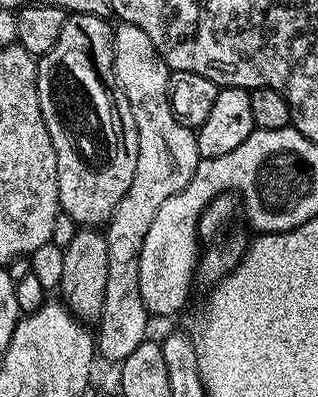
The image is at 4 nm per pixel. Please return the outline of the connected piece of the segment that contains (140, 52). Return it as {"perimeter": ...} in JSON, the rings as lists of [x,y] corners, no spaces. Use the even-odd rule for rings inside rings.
{"perimeter":[[[128,24],[118,27],[113,30],[113,71],[117,87],[123,92],[131,108],[131,116],[135,116],[139,156],[131,188],[127,188],[123,200],[119,200],[113,217],[103,230],[107,240],[107,292],[103,296],[103,312],[96,323],[98,331],[96,330],[95,350],[100,357],[102,354],[103,357],[110,358],[113,364],[120,364],[124,358],[131,356],[131,352],[135,352],[135,348],[139,348],[139,344],[146,341],[148,335],[145,333],[149,330],[151,315],[145,309],[143,296],[139,296],[139,252],[143,248],[143,239],[147,237],[147,228],[151,228],[151,220],[155,220],[159,207],[168,198],[187,188],[199,161],[196,133],[177,119],[169,103],[169,65],[163,60],[155,44],[151,44],[151,36],[147,36],[143,28]]]}

